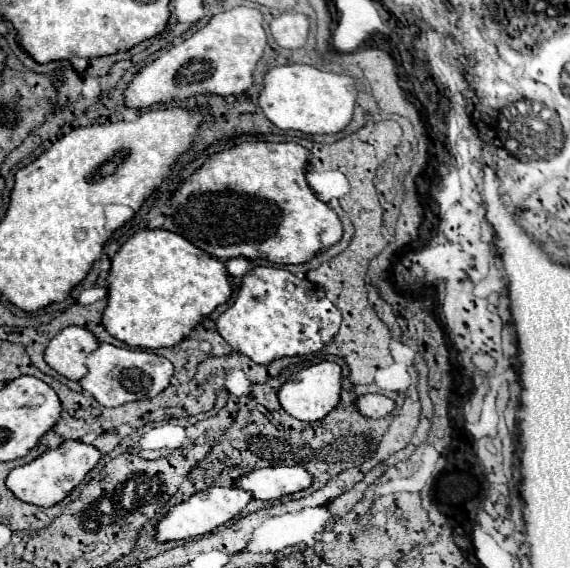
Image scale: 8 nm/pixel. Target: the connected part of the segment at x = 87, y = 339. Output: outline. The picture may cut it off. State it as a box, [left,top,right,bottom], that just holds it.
[45,327,97,381]

